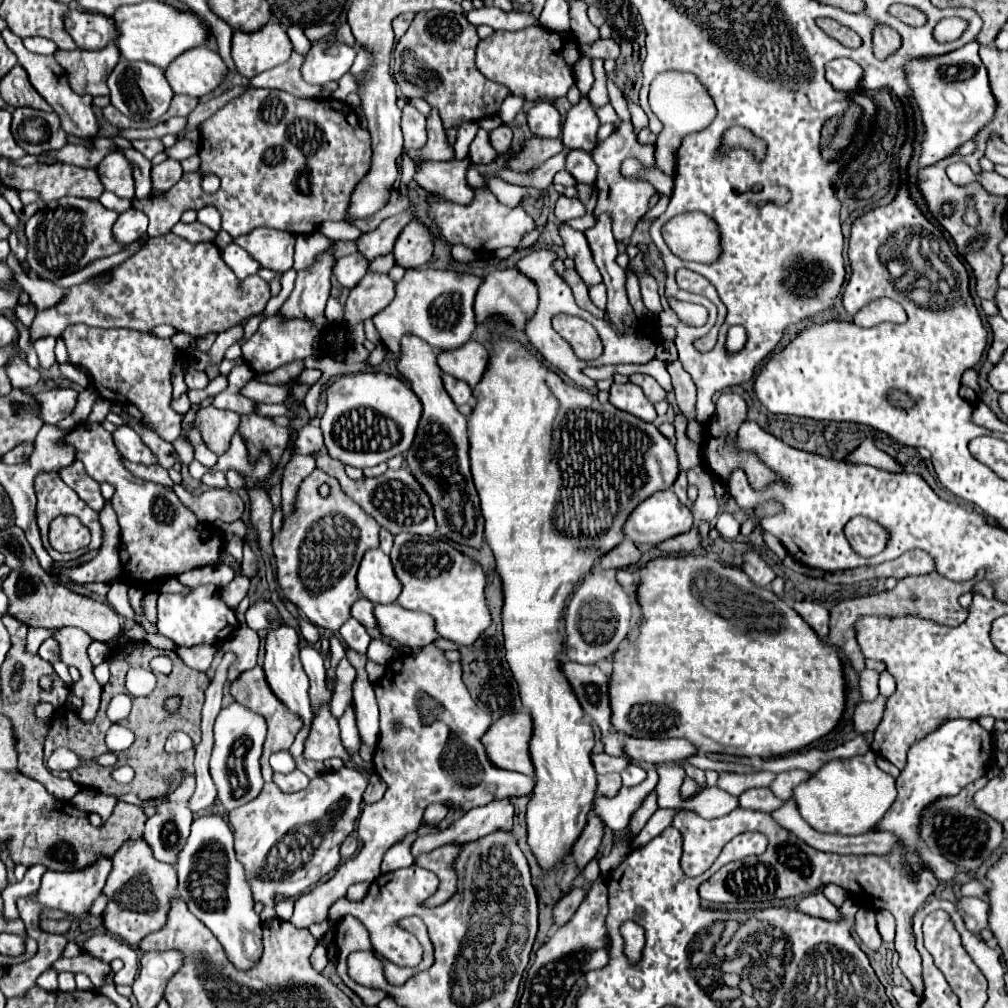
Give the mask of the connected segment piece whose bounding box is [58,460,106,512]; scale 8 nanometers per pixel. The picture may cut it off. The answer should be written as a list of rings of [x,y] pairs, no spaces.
[[[80,460],[72,462],[70,466],[64,466],[60,468],[60,478],[96,512],[100,512],[106,504],[106,500],[102,498],[100,494],[100,484],[96,480],[92,480],[86,472],[84,472],[84,466],[80,464]]]

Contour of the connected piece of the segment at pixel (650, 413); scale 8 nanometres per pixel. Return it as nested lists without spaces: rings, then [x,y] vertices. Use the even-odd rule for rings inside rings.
[[[626,382],[626,384],[612,384],[610,386],[610,402],[624,410],[624,412],[630,412],[646,422],[652,422],[656,418],[656,410],[654,410],[654,404],[644,396],[642,388],[632,384],[632,382]]]

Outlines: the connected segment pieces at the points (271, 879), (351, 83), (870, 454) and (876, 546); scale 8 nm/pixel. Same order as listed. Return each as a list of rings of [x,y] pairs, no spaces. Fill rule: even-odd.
[[[342,766],[336,772],[320,774],[318,780],[312,780],[308,784],[308,788],[292,794],[284,794],[274,782],[268,782],[264,784],[264,790],[256,800],[230,812],[228,822],[234,832],[236,858],[246,868],[246,878],[252,886],[256,902],[264,902],[266,908],[272,908],[278,896],[296,898],[304,894],[310,886],[318,884],[320,878],[328,876],[340,866],[340,844],[356,828],[356,820],[362,812],[364,790],[366,790],[366,780],[354,768]]]
[[[346,72],[342,78],[340,78],[340,88],[332,94],[336,100],[346,100],[346,96],[350,94],[350,92],[356,92],[358,90],[358,84],[356,84],[356,80],[352,80],[352,72]]]
[[[864,440],[856,452],[850,452],[848,458],[844,458],[846,464],[868,464],[886,472],[904,472],[902,464],[892,458],[890,454],[878,450],[872,440]]]
[[[860,516],[852,518],[846,524],[844,532],[850,546],[864,558],[880,554],[884,550],[884,544],[888,544],[888,532],[884,532],[880,524],[868,518],[860,518]],[[852,540],[864,540],[864,542],[852,542]]]

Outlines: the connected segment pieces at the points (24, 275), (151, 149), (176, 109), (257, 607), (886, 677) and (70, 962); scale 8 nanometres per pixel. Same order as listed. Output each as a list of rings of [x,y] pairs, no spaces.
[[[14,252],[8,254],[6,264],[12,268],[12,272],[16,272],[16,282],[30,294],[30,298],[32,298],[32,302],[36,304],[38,310],[44,310],[44,308],[48,308],[48,306],[54,306],[54,302],[62,300],[64,290],[58,288],[56,284],[30,278],[28,268],[18,260],[18,256],[16,256]]]
[[[136,140],[136,142],[132,142],[132,146],[138,152],[142,152],[148,160],[152,160],[156,154],[164,152],[164,144],[160,140]]]
[[[182,96],[182,98],[172,98],[172,104],[168,108],[168,112],[162,116],[162,120],[168,120],[172,116],[188,116],[196,104],[200,102],[200,98],[192,98],[192,96]]]
[[[260,600],[252,608],[248,608],[248,612],[246,612],[246,624],[252,630],[258,632],[258,630],[270,630],[270,628],[280,626],[282,618],[280,618],[280,614],[278,614],[278,610],[274,608],[272,602]]]
[[[884,670],[884,672],[880,674],[880,694],[892,696],[894,688],[896,688],[896,680],[892,680],[892,674],[890,674],[888,670]]]
[[[86,954],[76,956],[76,958],[60,958],[52,964],[52,968],[56,968],[58,972],[64,972],[64,970],[74,972],[74,974],[84,972],[92,980],[94,986],[108,984],[108,982],[112,982],[112,976],[114,976],[112,968],[108,964],[104,964],[92,956],[86,956]]]

